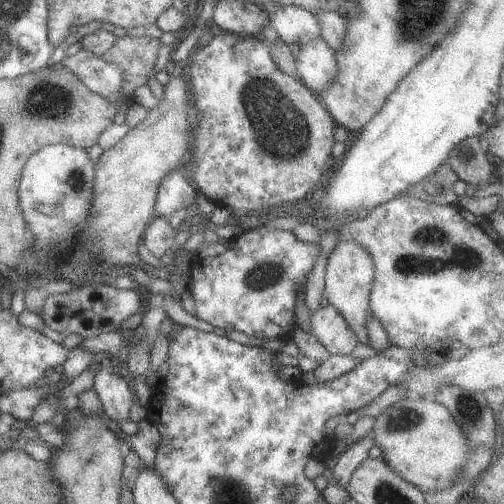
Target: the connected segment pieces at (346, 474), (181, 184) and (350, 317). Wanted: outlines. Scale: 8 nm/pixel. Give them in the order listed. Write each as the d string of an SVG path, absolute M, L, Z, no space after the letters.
M368 432L364 438L360 438L360 440L354 442L352 446L348 446L342 454L338 454L338 462L336 462L334 468L332 468L332 480L334 480L338 486L347 488L354 469L368 457L368 452L373 446L376 446L374 436L372 436L372 432Z
M183 170L168 172L158 184L153 216L168 220L174 211L196 203L195 191L196 188Z
M340 239L327 260L324 298L327 304L334 306L340 312L340 316L346 320L346 324L350 326L350 330L356 334L358 342L362 344L370 339L369 332L366 331L366 320L371 316L369 296L375 274L374 262L370 260L368 250L348 240Z

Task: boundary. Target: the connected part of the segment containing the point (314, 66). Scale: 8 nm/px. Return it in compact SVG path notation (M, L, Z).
M322 37L295 49L295 58L300 81L317 96L334 82L338 74L336 52Z

